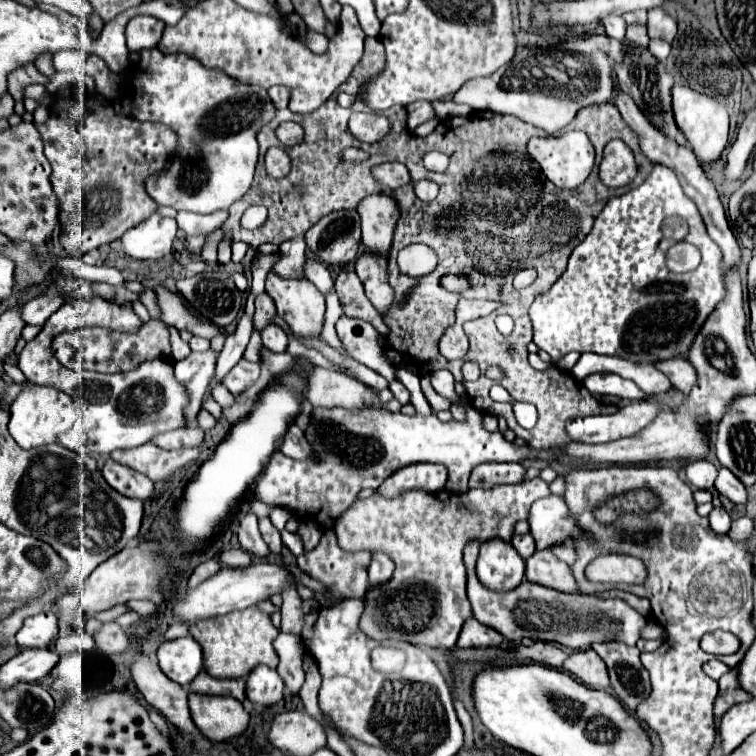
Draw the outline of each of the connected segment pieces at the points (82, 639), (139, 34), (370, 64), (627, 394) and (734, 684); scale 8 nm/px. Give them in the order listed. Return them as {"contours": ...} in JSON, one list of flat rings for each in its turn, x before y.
{"contours":[[[76,633,76,635,70,635,68,639,58,639,56,645,64,651,90,651,90,649,94,649,94,641,86,633,84,635]],[[136,15,126,25,126,45,130,51,154,49,164,33,166,23,152,15]],[[368,37,362,61,356,65,350,79,338,91,352,93,352,95,364,93,366,81,372,81,372,77,376,77,380,69,384,69,384,45,380,43,378,37]],[[594,373,584,379,584,385,590,393,596,395,620,395,628,401,646,399,646,393,634,383,614,373]],[[736,667,730,669,728,673,724,673,718,679,718,683,720,683,720,693,718,693,718,699,714,705,716,719,720,719,732,705,752,699,752,697,748,697,748,693,744,693,744,689,740,689,740,683,736,681]]]}

